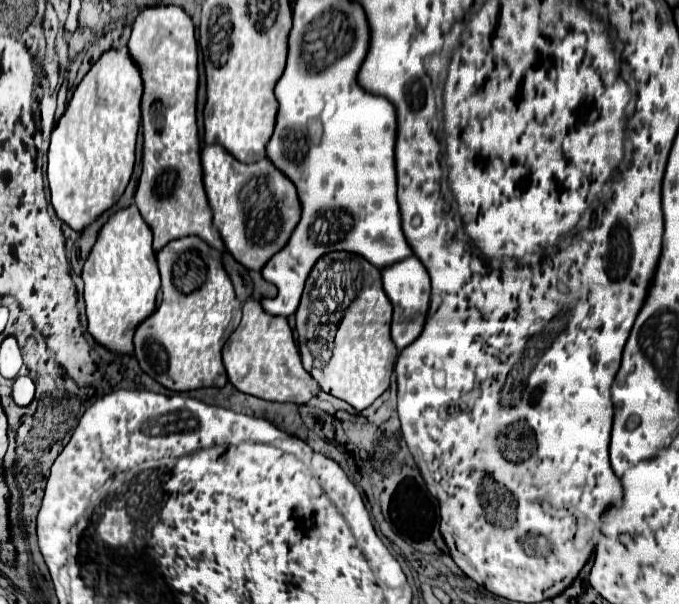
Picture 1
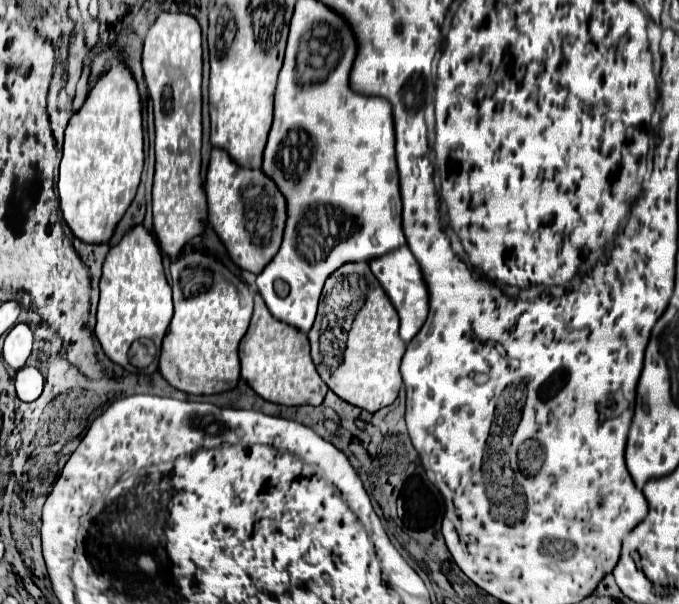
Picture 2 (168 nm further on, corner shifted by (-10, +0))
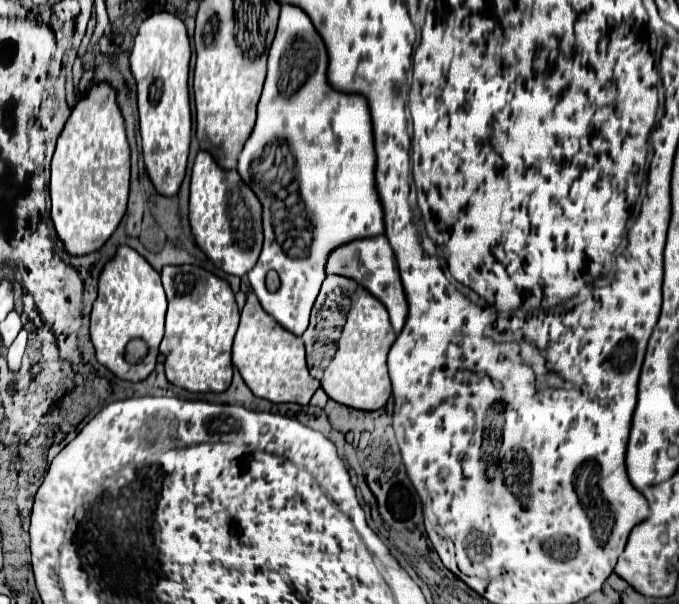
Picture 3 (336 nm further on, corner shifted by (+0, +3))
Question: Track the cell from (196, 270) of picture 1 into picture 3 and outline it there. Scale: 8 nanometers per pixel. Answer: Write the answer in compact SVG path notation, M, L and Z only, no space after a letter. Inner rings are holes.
M166 265L162 271L162 285L168 297L168 313L166 313L166 333L160 343L160 353L166 357L164 371L166 379L192 393L222 393L230 387L232 381L232 361L230 349L232 339L238 329L240 311L234 301L234 291L230 289L228 281L216 277L214 273L196 267L196 265Z

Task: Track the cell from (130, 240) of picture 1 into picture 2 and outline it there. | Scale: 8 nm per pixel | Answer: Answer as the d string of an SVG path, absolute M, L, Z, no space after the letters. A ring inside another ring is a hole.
M140 224L132 228L106 256L104 274L100 280L100 304L97 307L94 334L100 340L104 354L112 362L120 364L128 372L138 372L128 362L130 344L138 338L152 338L156 346L160 346L172 314L172 290L166 282L158 242Z

